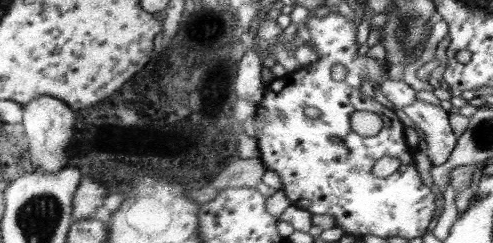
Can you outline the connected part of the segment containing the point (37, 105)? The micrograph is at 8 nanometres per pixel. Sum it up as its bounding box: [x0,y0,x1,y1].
[22,96,75,173]

